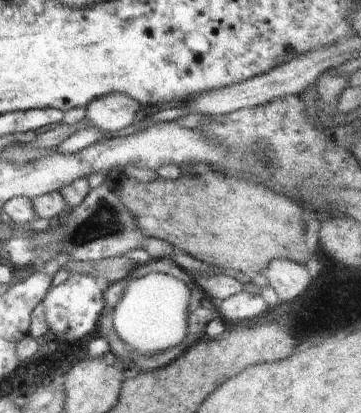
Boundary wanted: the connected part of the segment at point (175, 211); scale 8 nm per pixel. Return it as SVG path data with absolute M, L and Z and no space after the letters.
M202 168L197 173L200 175L188 177L192 175L188 172L176 180L158 177L144 184L121 175L114 189L145 238L176 245L177 251L190 253L214 268L224 269L226 274L262 273L274 257L300 263L312 257L306 247L297 199L282 195L269 185L232 177L222 171Z

